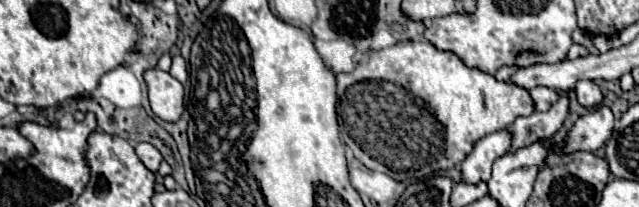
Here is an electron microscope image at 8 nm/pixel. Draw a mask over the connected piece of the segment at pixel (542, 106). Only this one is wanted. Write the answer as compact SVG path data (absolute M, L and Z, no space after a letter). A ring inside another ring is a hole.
M534 87L530 91L530 95L532 95L536 111L548 111L550 105L558 99L558 93L554 89L548 89L548 87Z

